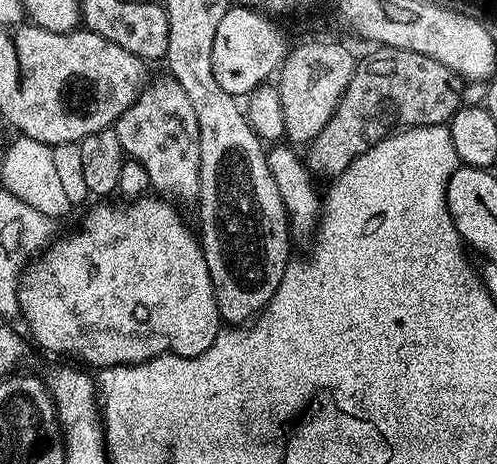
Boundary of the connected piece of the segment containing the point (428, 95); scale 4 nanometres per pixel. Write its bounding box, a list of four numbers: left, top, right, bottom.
[305,47,464,177]

